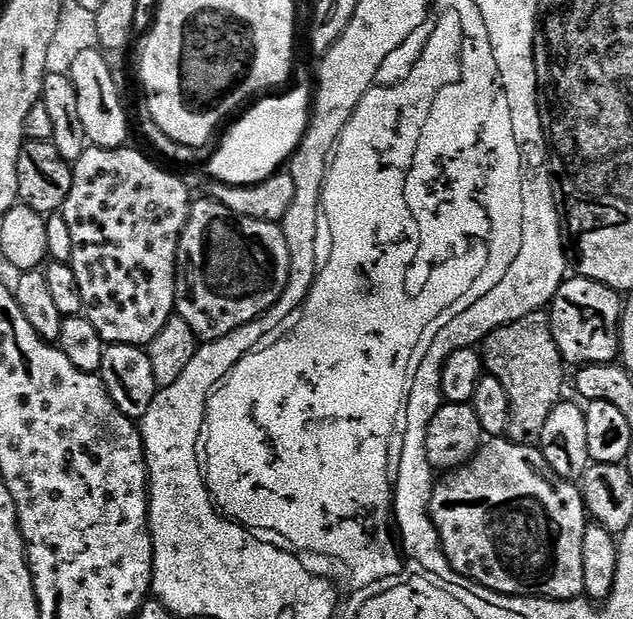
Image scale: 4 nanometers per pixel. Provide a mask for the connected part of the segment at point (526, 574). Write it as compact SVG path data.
M490 438L478 449L478 453L458 468L445 473L435 483L434 493L430 496L430 517L438 531L444 554L452 566L462 576L483 584L488 590L502 596L537 596L544 600L576 600L585 593L584 586L584 534L588 527L586 504L582 501L582 489L575 481L562 480L558 477L544 458L538 446L517 444L509 438Z

